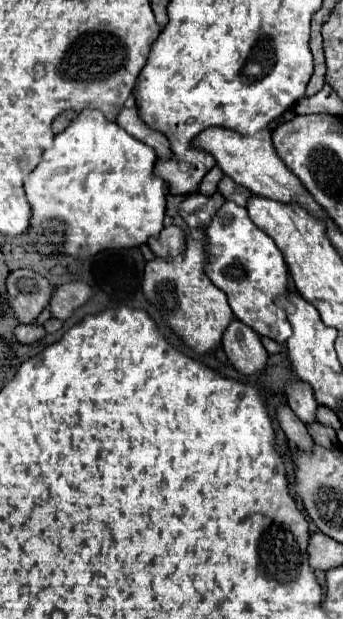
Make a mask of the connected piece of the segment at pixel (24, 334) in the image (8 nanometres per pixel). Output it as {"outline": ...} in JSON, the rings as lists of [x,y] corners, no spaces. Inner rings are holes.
{"outline":[[[20,324],[16,328],[16,338],[22,342],[22,344],[32,344],[36,340],[40,340],[42,336],[46,334],[44,326],[40,324]]]}

